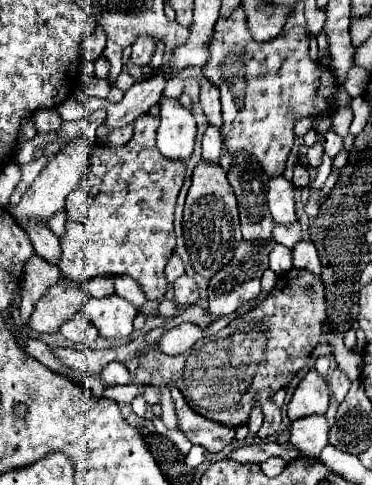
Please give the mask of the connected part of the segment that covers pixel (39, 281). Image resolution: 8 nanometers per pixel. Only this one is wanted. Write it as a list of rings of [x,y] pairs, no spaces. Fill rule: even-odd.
[[[39,255],[29,257],[29,263],[25,263],[25,275],[21,281],[21,319],[23,323],[27,323],[27,319],[31,317],[35,303],[41,299],[47,287],[57,283],[59,279],[61,279],[61,273],[55,265],[41,259]]]

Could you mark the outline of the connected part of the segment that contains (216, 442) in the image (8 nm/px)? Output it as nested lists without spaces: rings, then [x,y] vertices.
[[[171,387],[171,395],[173,395],[177,417],[179,417],[179,427],[193,445],[203,445],[209,453],[219,453],[225,445],[229,445],[235,439],[233,427],[227,427],[223,423],[215,423],[207,417],[197,415],[185,403],[185,399],[177,387]]]

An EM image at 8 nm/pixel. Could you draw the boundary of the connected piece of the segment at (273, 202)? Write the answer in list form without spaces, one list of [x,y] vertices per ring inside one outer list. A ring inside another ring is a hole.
[[[285,177],[271,179],[267,201],[275,223],[291,225],[297,221],[295,207],[293,207],[293,183],[289,183]]]

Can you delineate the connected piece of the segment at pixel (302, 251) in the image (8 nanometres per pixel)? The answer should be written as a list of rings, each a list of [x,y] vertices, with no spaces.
[[[307,241],[297,243],[293,249],[293,261],[295,261],[295,267],[307,269],[309,273],[321,277],[321,263],[319,263],[319,257],[317,257],[313,243],[307,243]]]

